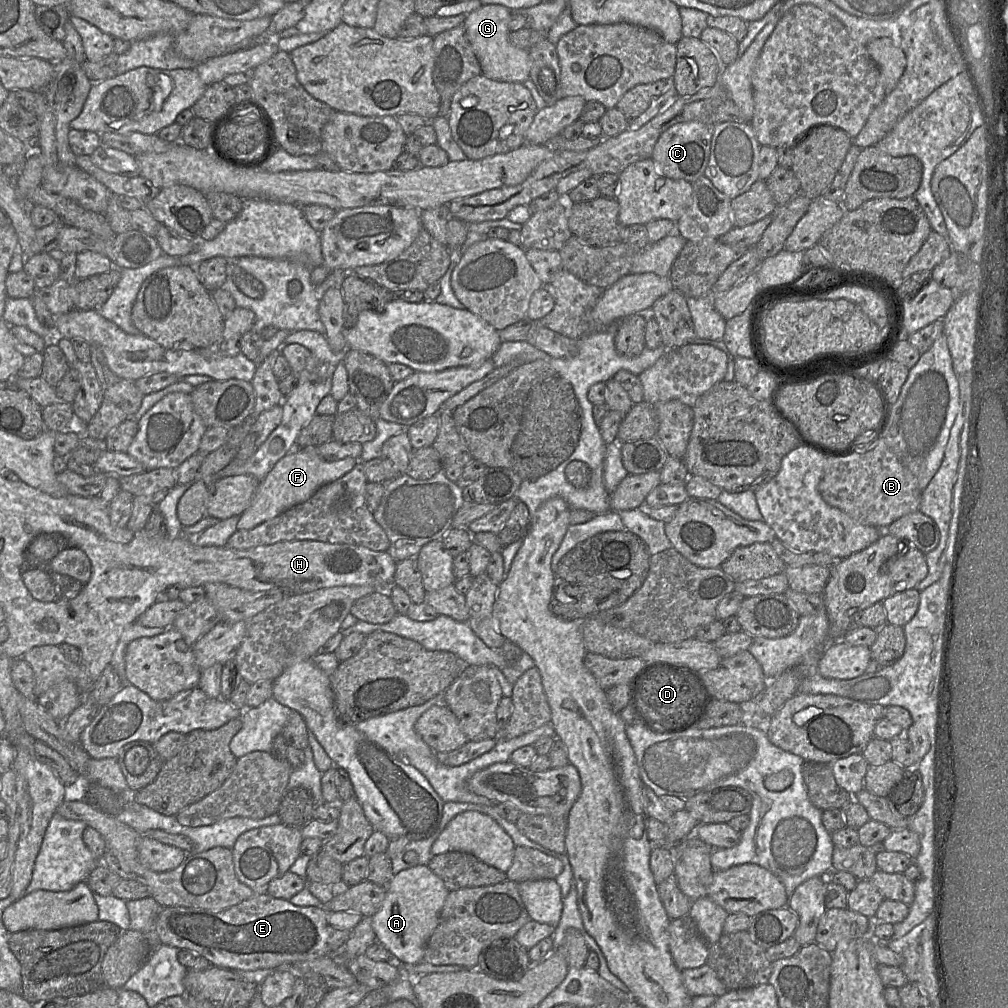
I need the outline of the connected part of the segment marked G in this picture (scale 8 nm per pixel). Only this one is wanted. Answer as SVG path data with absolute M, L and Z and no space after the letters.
M482 4L464 16L467 39L477 57L481 71L487 78L502 82L523 83L529 78L531 59L528 49L519 48L509 41L508 21L511 11L499 4Z

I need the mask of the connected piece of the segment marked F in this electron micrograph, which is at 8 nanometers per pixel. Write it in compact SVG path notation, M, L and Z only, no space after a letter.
M316 447L294 449L282 458L270 473L260 481L250 505L240 515L237 523L237 530L252 529L265 521L273 519L284 511L307 501L321 486L331 483L350 472L357 462L358 459L353 457L347 457L336 461L326 461L318 454Z

